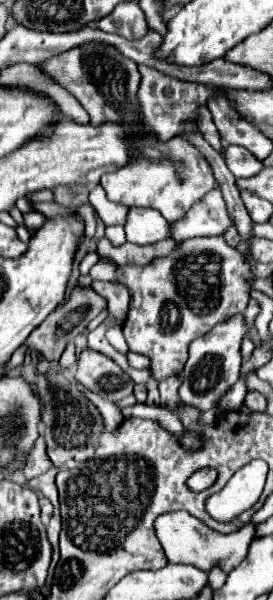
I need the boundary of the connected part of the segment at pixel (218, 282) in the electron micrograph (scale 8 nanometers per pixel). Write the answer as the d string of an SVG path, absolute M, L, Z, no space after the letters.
M221 236L191 238L191 240L183 242L179 250L171 252L169 256L157 258L147 266L113 268L107 262L97 262L89 274L91 276L109 276L109 280L119 280L129 288L131 304L129 304L129 318L123 324L123 336L125 336L131 352L145 354L151 358L155 380L175 376L183 370L183 366L187 362L187 346L191 340L205 336L213 326L221 324L223 320L229 320L235 314L245 312L245 304L249 298L247 282L251 280L251 270L249 270L249 264L245 262L245 258L235 248L227 246Z

